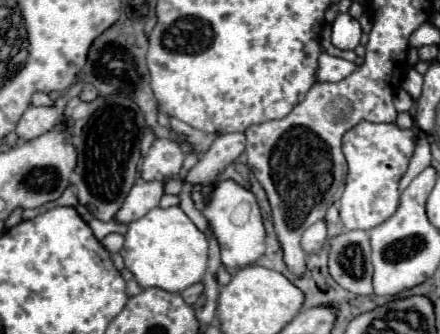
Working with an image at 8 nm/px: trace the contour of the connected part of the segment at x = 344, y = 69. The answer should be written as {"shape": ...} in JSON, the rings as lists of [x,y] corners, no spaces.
{"shape":[[[323,52],[317,62],[315,78],[317,78],[317,82],[339,82],[339,80],[347,78],[355,68],[357,66],[353,62],[335,58],[335,56],[329,56],[327,52]]]}

